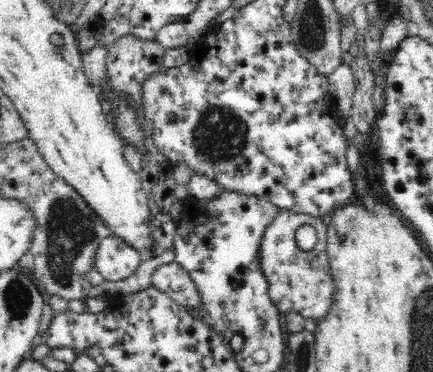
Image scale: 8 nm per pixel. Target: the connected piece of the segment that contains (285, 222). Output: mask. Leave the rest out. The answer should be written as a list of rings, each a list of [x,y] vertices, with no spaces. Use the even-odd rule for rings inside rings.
[[[281,208],[274,220],[266,227],[260,246],[261,263],[263,272],[270,284],[269,293],[273,304],[279,309],[281,315],[288,312],[298,312],[310,324],[324,317],[329,310],[332,300],[333,283],[329,275],[328,257],[326,246],[327,225],[323,219],[309,214],[294,213],[290,209]]]

